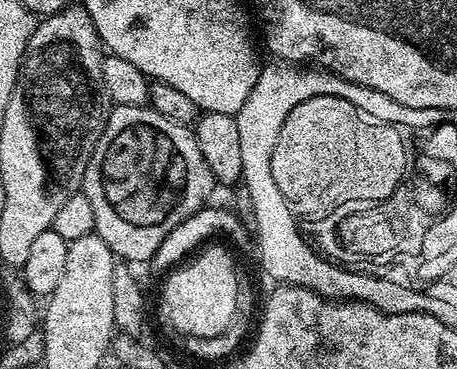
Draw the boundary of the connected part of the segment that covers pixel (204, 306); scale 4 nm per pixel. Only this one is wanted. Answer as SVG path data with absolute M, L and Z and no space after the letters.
M213 246L202 247L188 262L172 269L161 288L161 312L166 322L185 338L215 338L215 334L227 330L235 314L237 264L227 249L209 247Z

